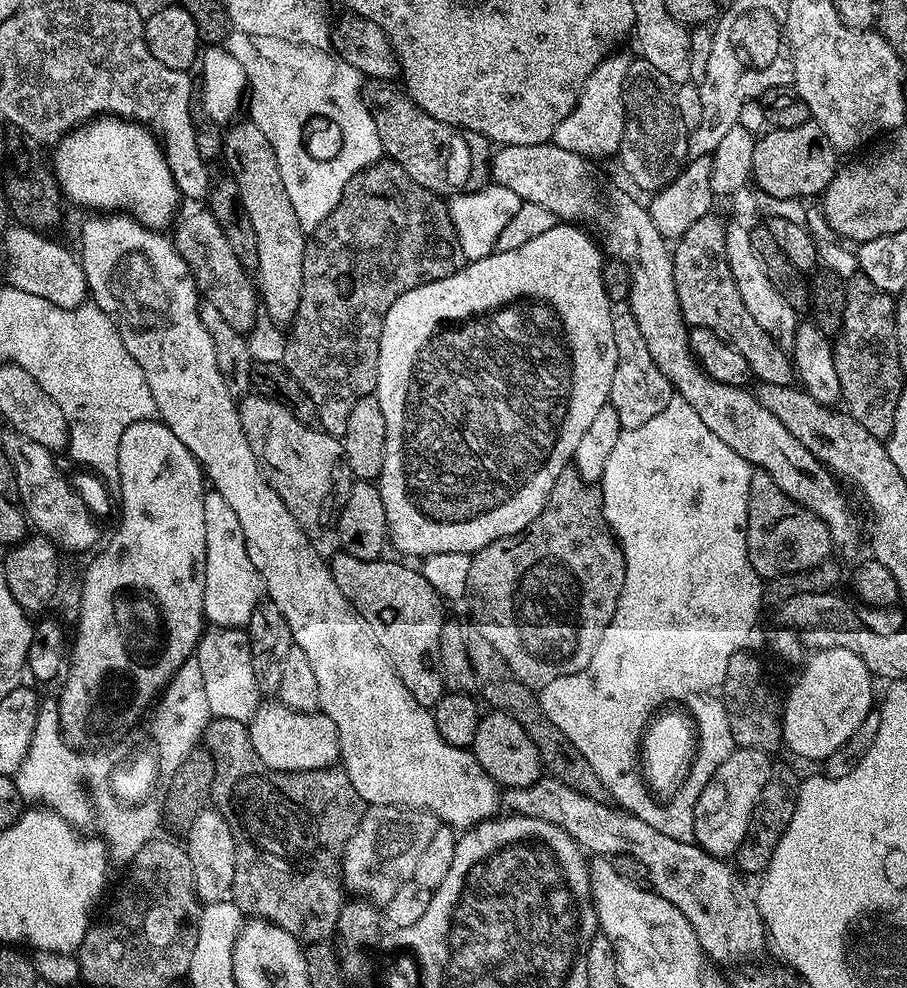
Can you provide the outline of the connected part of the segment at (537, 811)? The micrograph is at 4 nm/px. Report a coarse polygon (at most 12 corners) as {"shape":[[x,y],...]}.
{"shape":[[541,778],[503,803],[585,853],[633,856],[705,957],[766,948],[741,873],[699,844]]}

